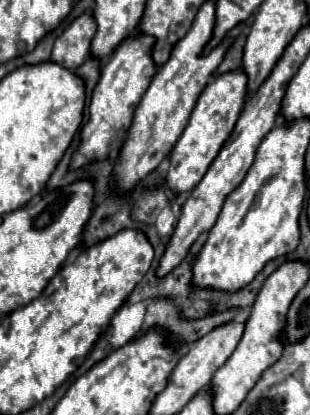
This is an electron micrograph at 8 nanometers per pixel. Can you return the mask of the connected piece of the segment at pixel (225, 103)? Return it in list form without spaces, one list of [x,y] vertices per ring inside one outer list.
[[[234,69],[216,75],[216,79],[212,79],[206,85],[184,133],[180,135],[170,153],[170,169],[166,175],[168,189],[172,189],[174,193],[186,193],[200,183],[210,163],[214,161],[216,153],[228,139],[228,133],[232,133],[232,125],[236,125],[236,117],[240,117],[240,109],[244,107],[246,95],[248,95],[248,75],[244,73],[244,69]]]

